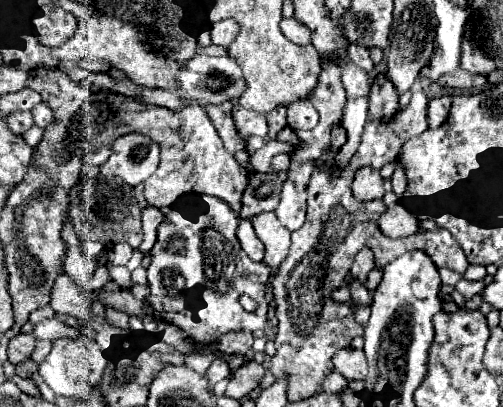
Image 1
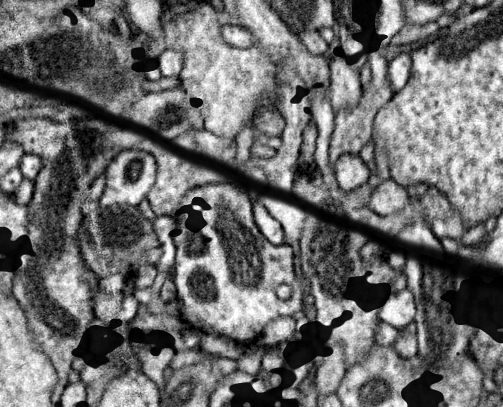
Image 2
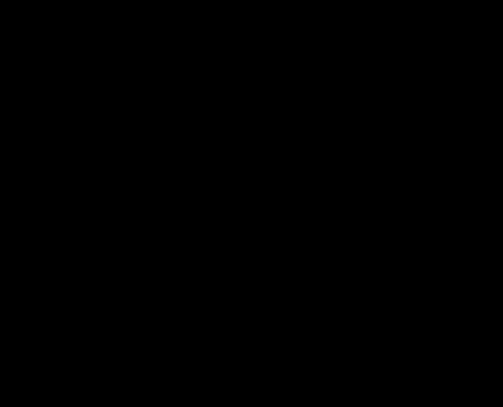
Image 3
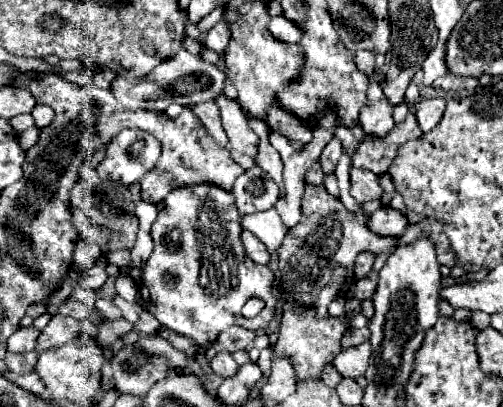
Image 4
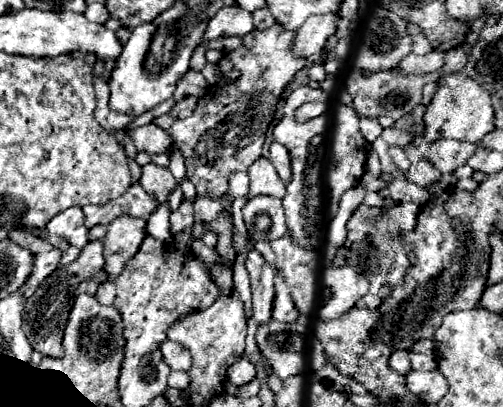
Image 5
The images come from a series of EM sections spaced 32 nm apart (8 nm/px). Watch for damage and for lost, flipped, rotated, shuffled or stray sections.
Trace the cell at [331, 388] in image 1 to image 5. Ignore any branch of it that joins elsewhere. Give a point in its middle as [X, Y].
[262, 18]

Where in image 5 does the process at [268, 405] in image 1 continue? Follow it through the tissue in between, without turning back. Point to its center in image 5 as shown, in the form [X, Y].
[308, 43]

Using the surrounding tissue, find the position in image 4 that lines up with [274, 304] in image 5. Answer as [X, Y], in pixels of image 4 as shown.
[215, 113]

